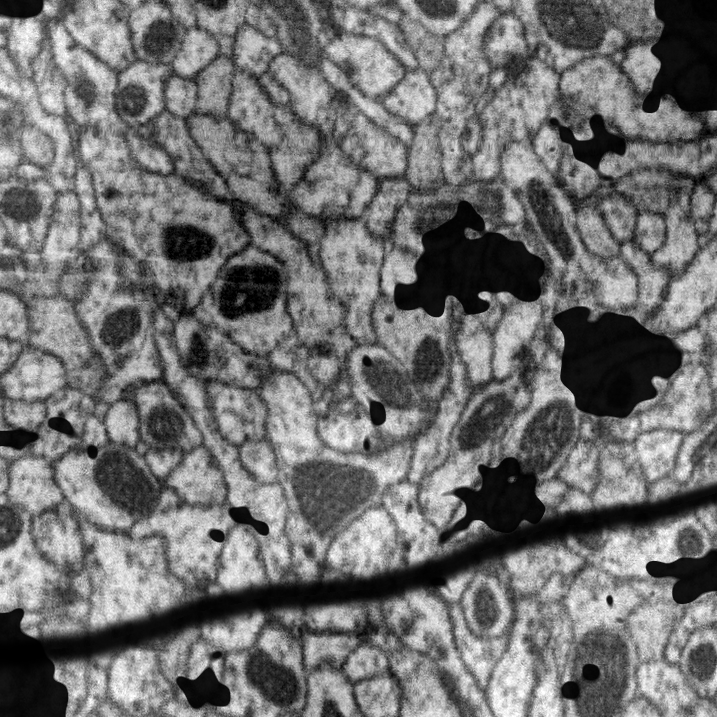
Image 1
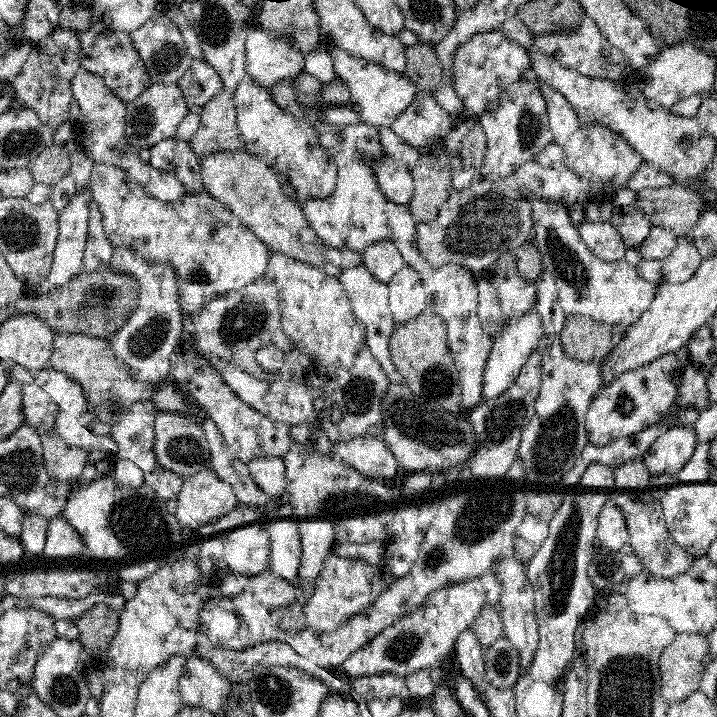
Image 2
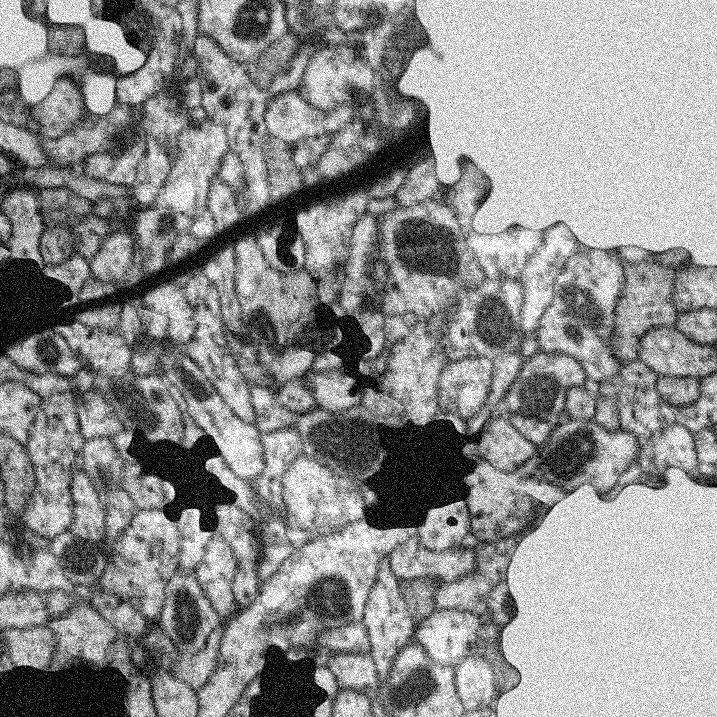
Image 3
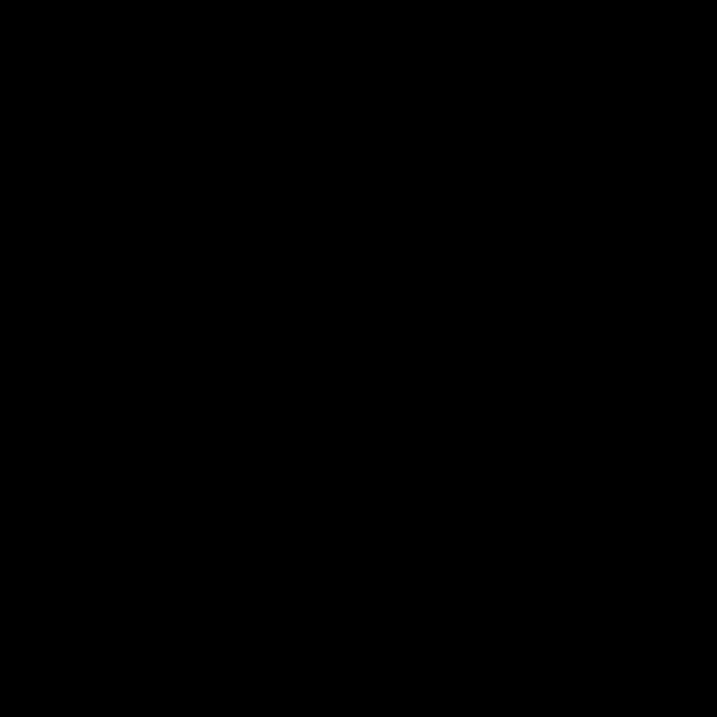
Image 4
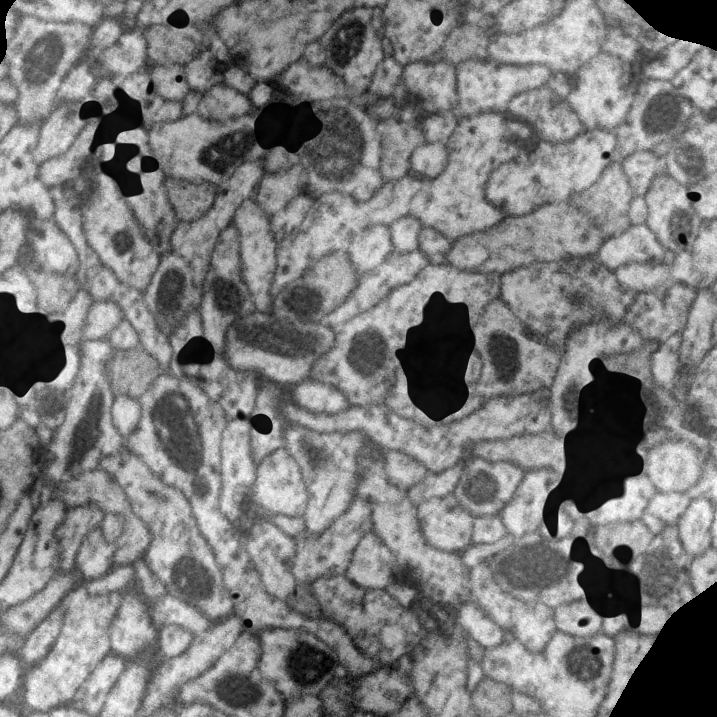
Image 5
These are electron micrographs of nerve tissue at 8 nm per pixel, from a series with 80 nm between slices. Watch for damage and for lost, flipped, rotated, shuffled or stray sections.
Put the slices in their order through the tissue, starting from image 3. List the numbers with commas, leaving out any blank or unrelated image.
3, 1, 2, 5

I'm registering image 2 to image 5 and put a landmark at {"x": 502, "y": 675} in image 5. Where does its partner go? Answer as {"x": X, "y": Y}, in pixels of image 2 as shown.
{"x": 102, "y": 591}

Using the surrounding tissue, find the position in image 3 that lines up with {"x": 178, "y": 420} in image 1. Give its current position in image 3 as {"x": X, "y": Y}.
{"x": 520, "y": 392}

